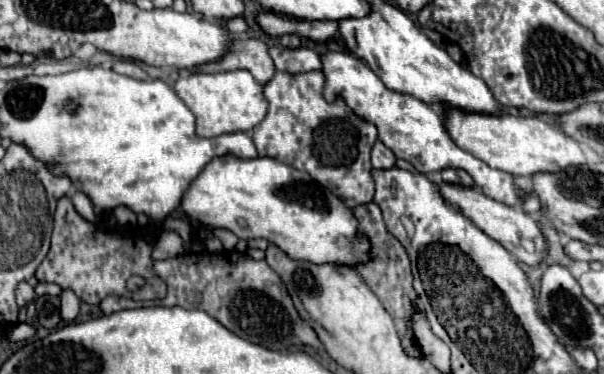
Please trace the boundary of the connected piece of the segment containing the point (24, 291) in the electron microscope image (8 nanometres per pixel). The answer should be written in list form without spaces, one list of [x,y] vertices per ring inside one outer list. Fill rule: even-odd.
[[[21,282],[19,286],[17,286],[17,304],[19,304],[19,308],[23,308],[27,302],[31,302],[35,298],[35,292],[33,292],[33,288],[27,284],[27,282]]]

